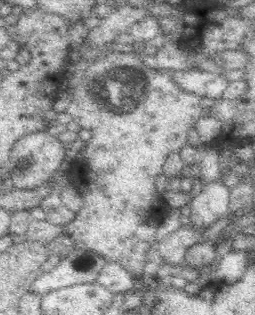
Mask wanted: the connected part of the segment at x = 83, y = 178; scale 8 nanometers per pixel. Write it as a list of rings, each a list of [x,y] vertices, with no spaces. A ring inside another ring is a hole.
[[[111,52],[94,60],[83,78],[71,85],[74,98],[79,95],[76,92],[80,92],[82,100],[72,102],[64,113],[71,120],[74,118],[78,124],[82,124],[82,128],[91,130],[88,144],[84,146],[80,156],[75,156],[82,160],[76,162],[78,166],[74,187],[80,190],[83,205],[73,220],[63,226],[63,231],[44,246],[48,250],[48,256],[56,255],[60,259],[75,249],[90,250],[106,261],[124,267],[137,278],[145,277],[147,253],[156,245],[157,240],[155,234],[158,229],[159,193],[156,191],[156,176],[164,174],[162,166],[168,155],[188,143],[189,131],[195,128],[199,113],[204,112],[204,106],[199,104],[198,96],[182,90],[167,72],[144,65],[143,58],[136,56],[133,52]],[[120,68],[136,68],[146,76],[146,84],[138,83],[130,92],[138,98],[118,98],[121,87],[127,81],[118,80],[122,76],[104,76],[118,74]],[[89,78],[106,82],[106,90],[103,90],[102,95],[106,96],[106,102],[109,100],[116,107],[118,102],[122,102],[134,110],[116,114],[104,106],[98,106],[98,102],[92,98],[84,100],[85,79]],[[144,86],[146,94],[140,96],[144,92]]]

